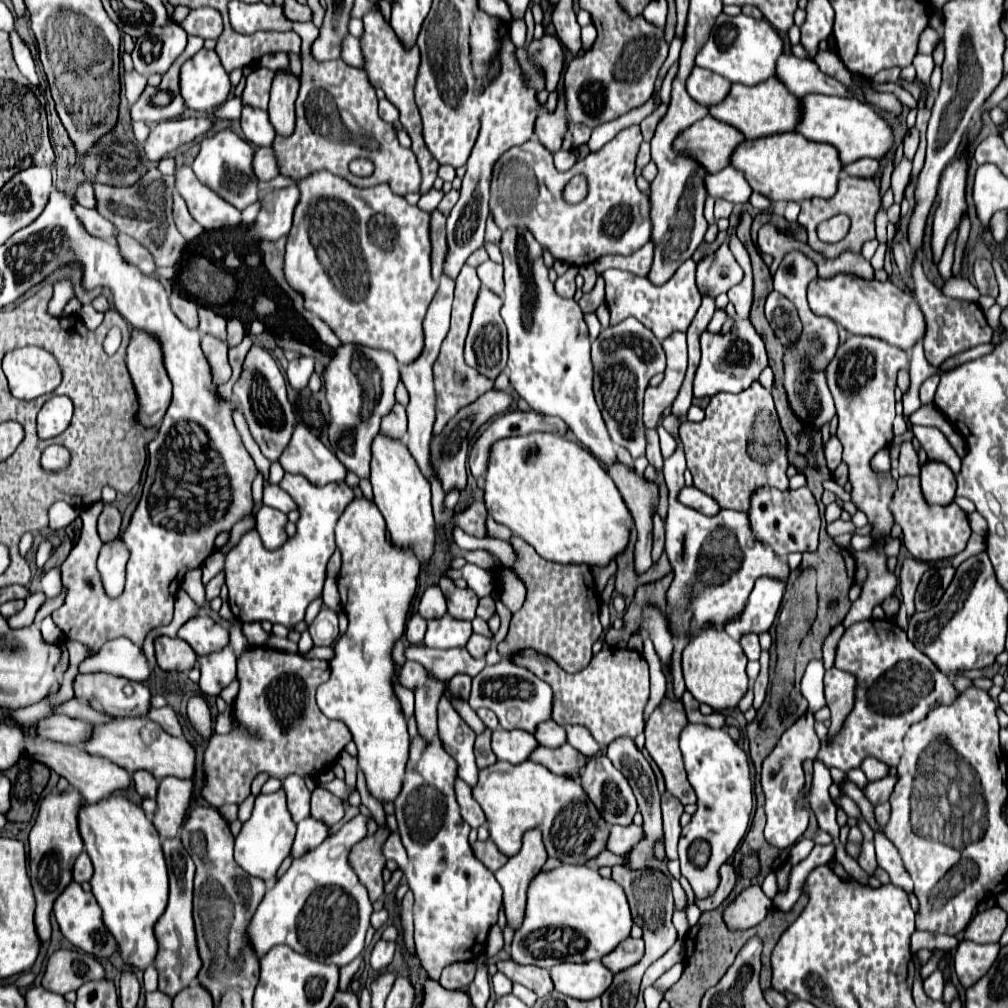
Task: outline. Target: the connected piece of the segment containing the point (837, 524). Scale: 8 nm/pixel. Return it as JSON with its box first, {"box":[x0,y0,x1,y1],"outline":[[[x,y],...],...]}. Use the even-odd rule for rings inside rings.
{"box":[825,520,855,538],"outline":[[[835,520],[835,522],[827,524],[825,528],[827,528],[827,534],[833,536],[833,538],[839,536],[839,534],[845,534],[845,532],[855,532],[853,522],[843,522],[843,520]]]}

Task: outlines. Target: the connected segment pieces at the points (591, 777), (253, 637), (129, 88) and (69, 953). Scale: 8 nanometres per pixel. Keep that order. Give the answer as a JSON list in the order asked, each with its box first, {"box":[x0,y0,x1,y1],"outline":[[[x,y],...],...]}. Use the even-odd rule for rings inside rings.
[{"box":[581,754,637,824],"outline":[[[597,754],[587,762],[581,774],[581,786],[587,798],[597,806],[609,824],[631,824],[637,802],[627,778],[611,764],[605,754]]]},{"box":[242,622,269,646],"outline":[[[254,622],[248,625],[244,623],[242,626],[243,633],[249,645],[262,646],[267,641],[269,634],[266,633],[259,622]]]},{"box":[123,70,147,104],"outline":[[[131,70],[131,72],[123,72],[123,86],[125,86],[125,96],[127,96],[127,102],[129,104],[135,104],[141,90],[147,86],[147,76]]]},{"box":[43,950,105,994],"outline":[[[55,950],[47,960],[43,988],[57,994],[67,994],[77,990],[83,982],[99,978],[105,978],[105,970],[89,954],[77,950]]]}]

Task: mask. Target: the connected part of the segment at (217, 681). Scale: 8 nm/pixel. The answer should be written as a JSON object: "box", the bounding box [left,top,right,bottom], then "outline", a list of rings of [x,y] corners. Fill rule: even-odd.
{"box":[199,646,235,696],"outline":[[[229,646],[199,658],[201,680],[199,688],[207,696],[219,696],[219,692],[235,680],[235,654]]]}

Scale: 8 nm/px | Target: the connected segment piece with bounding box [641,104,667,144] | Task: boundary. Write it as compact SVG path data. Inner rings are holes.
M661 104L653 114L649 114L647 118L643 118L643 122L641 122L641 134L643 134L643 144L649 144L649 140L653 138L653 132L655 132L655 126L659 124L659 120L661 120L661 116L663 116L663 112L667 110L667 106L665 104Z

